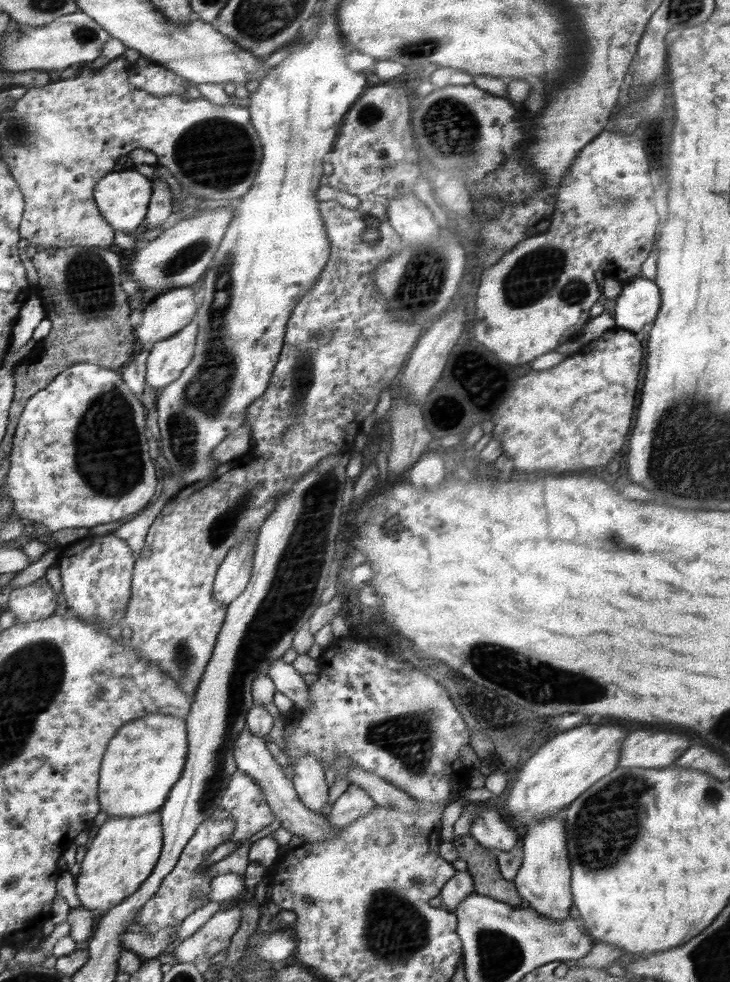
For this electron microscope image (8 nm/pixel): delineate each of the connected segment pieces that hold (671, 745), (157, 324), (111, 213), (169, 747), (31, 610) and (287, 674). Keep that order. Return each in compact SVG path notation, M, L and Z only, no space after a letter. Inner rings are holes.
M634 730L623 742L618 766L622 768L664 768L674 764L692 746L684 734L660 730Z
M192 288L166 290L145 305L135 337L141 346L166 340L188 325L198 310Z
M112 171L104 177L96 186L94 195L95 202L103 217L115 228L116 232L132 234L142 222L151 204L150 194L154 194L154 183L147 175L140 174L140 171L120 172Z
M146 714L132 720L128 726L121 726L105 750L100 768L99 799L100 810L112 816L140 816L158 811L167 802L168 794L176 782L183 776L187 754L190 752L190 740L187 738L185 719L165 714Z
M44 576L24 588L12 590L6 611L16 615L16 623L25 623L51 616L56 604L56 594Z
M283 659L271 662L271 668L267 674L275 683L275 689L285 695L294 706L304 713L309 709L309 686L304 683L302 673L299 673L292 664Z

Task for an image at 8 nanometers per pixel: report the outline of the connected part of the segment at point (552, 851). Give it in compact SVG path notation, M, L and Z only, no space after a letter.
M566 813L547 816L529 826L523 838L523 861L513 879L520 898L538 914L552 920L565 920L570 914L572 895L570 894L570 865L568 860Z

